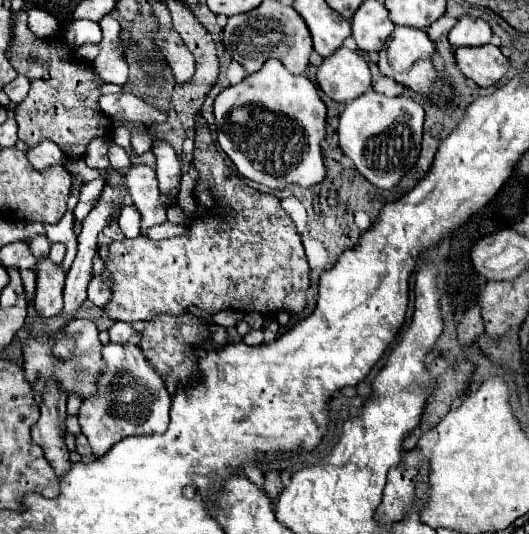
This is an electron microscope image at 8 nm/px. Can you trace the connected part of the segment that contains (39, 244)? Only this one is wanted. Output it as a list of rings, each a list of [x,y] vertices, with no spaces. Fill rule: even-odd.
[[[36,237],[34,241],[26,241],[26,243],[30,245],[32,255],[34,255],[34,257],[38,257],[38,259],[42,259],[42,255],[50,251],[50,241],[48,241],[48,239],[44,239],[44,237]]]

